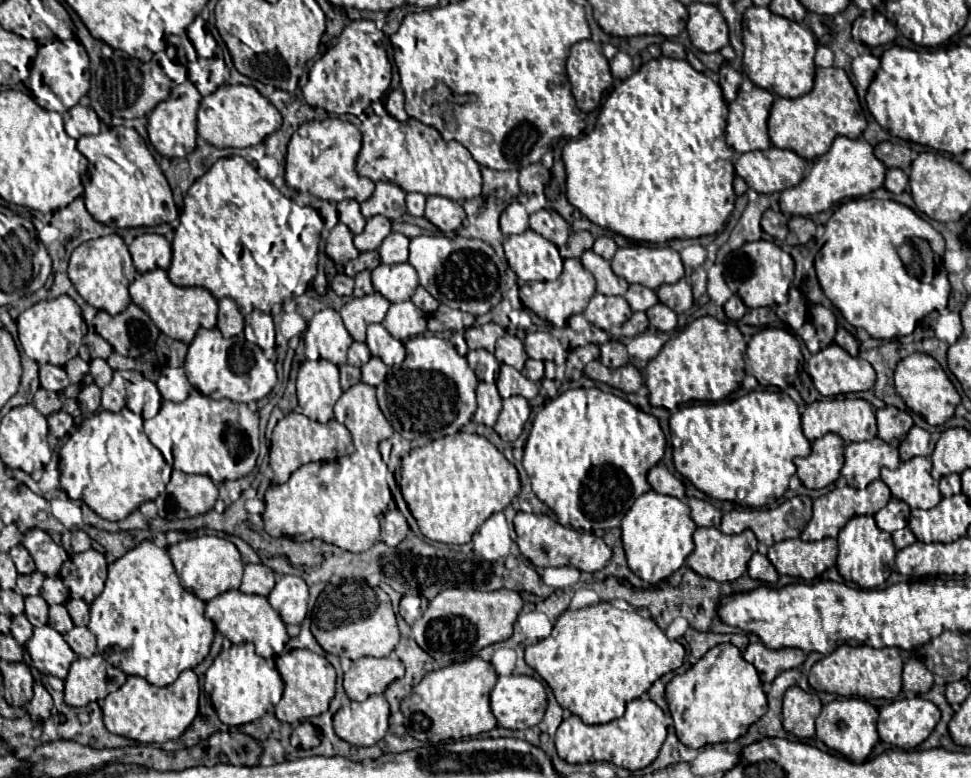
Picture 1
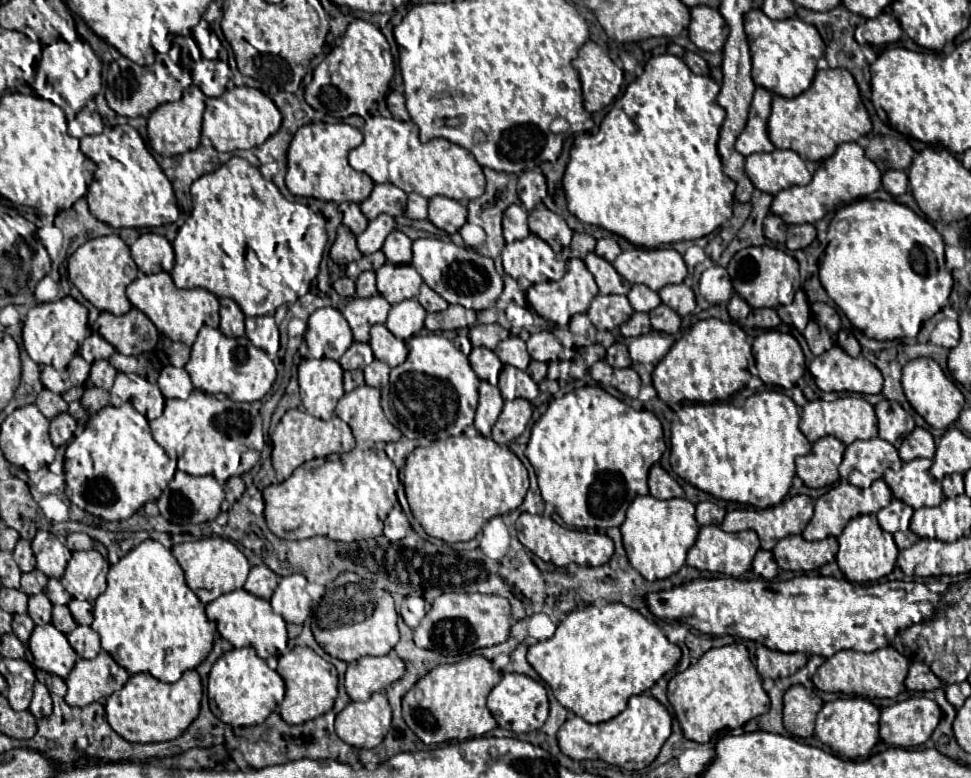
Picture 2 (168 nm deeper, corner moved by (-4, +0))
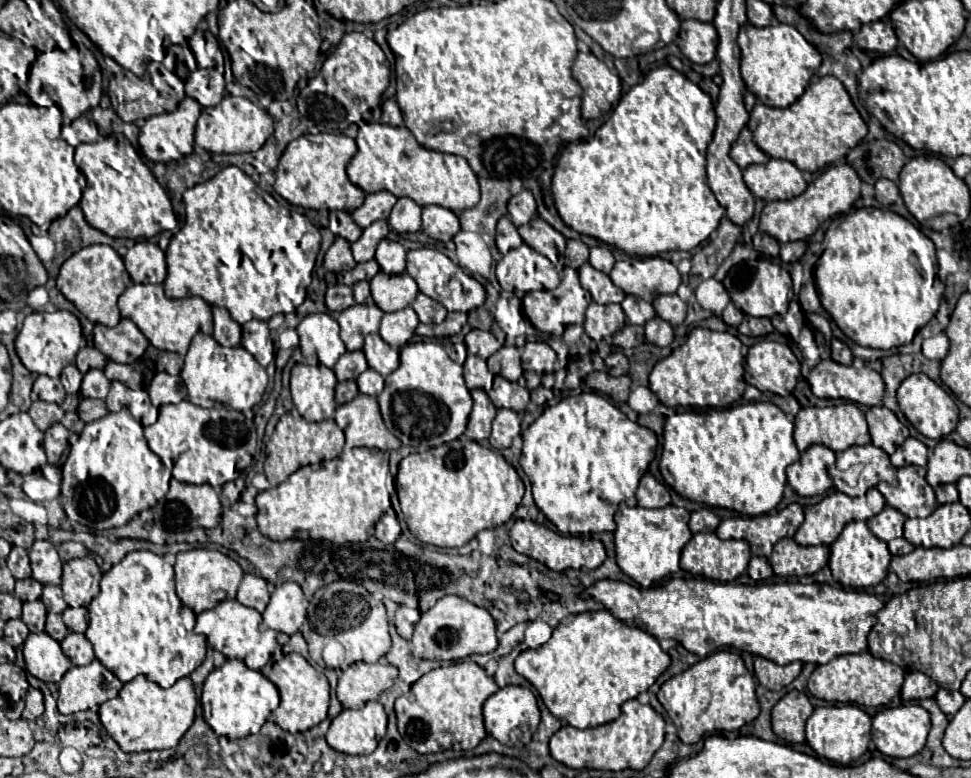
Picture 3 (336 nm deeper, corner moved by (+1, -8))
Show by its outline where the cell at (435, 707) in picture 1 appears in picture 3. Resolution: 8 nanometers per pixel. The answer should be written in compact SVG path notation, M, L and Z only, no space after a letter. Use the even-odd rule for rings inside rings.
M460 660L449 666L430 670L412 684L410 692L402 694L396 700L394 710L398 718L398 732L402 734L406 744L418 754L432 754L444 750L474 750L480 740L486 738L482 704L496 690L498 686L494 678L490 678L484 668L470 660Z

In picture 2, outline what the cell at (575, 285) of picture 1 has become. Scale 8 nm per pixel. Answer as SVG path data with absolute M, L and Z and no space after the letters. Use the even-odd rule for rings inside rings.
M571 258L567 262L567 272L561 280L557 282L541 282L541 284L533 284L529 290L527 290L527 302L529 306L539 314L543 316L545 320L549 322L555 322L559 326L567 326L571 316L573 314L579 314L579 312L587 312L591 300L597 296L597 284L593 280L593 274L587 270L585 262L579 260L579 258Z

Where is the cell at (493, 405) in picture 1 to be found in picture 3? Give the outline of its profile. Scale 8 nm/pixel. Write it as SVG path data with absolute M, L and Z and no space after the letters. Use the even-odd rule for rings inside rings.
M472 390L472 412L468 418L468 428L466 436L476 442L486 442L490 436L490 424L496 416L496 406L490 402L488 394L482 390Z

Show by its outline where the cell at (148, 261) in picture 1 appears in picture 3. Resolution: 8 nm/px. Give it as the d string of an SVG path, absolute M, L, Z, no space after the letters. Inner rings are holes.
M150 240L136 242L124 256L126 270L132 278L132 282L152 282L160 284L166 278L166 258L164 252L158 248L158 244Z

